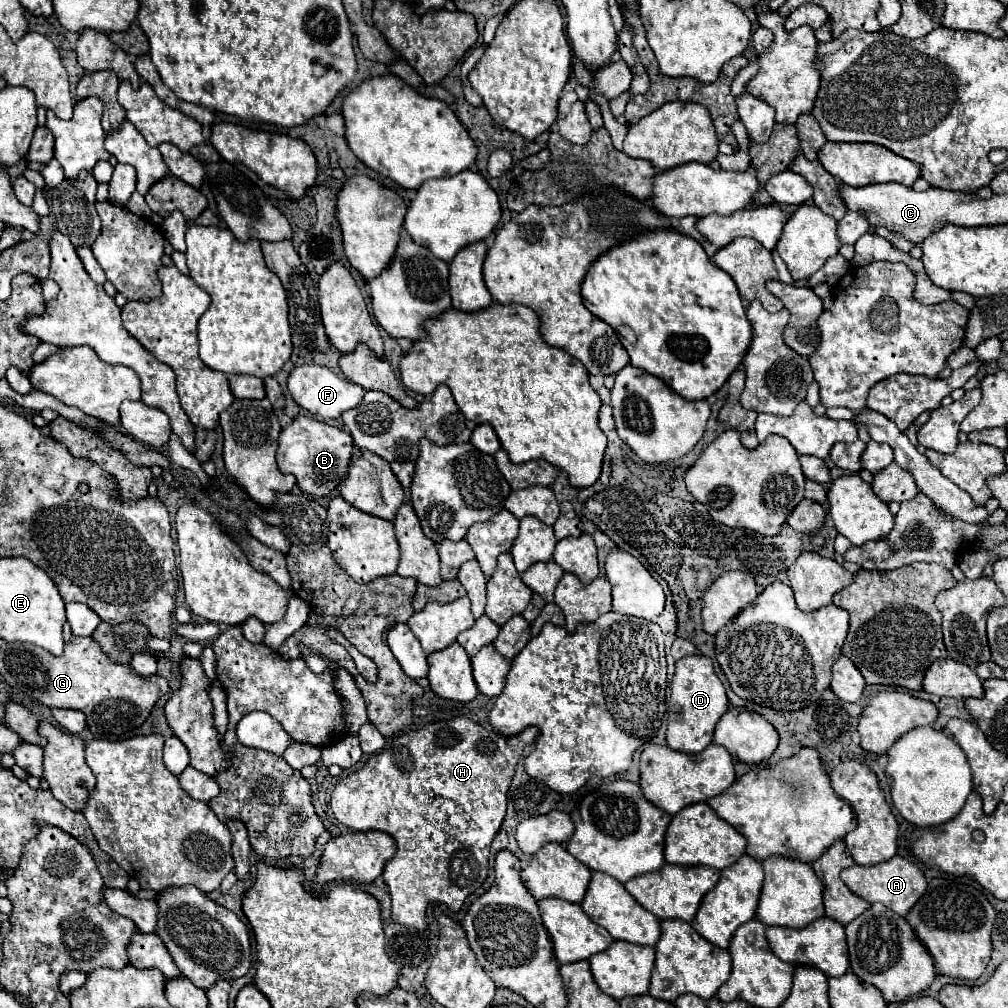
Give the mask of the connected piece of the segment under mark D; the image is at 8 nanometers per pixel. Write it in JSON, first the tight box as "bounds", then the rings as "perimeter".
{"bounds":[667,655,729,753],"perimeter":[[[693,655],[675,663],[675,675],[671,681],[669,709],[667,709],[667,745],[683,753],[699,753],[713,741],[713,729],[719,717],[727,711],[729,701],[725,687],[713,671],[713,661],[705,655]]]}

